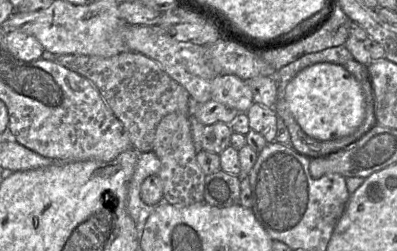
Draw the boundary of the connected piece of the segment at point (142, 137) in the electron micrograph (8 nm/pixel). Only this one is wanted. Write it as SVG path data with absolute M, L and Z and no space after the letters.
M132 51L112 57L83 54L60 54L56 63L86 77L93 82L100 95L121 121L131 145L139 152L153 151L155 131L163 117L170 113L188 116L192 101L189 92L173 80L153 59Z

